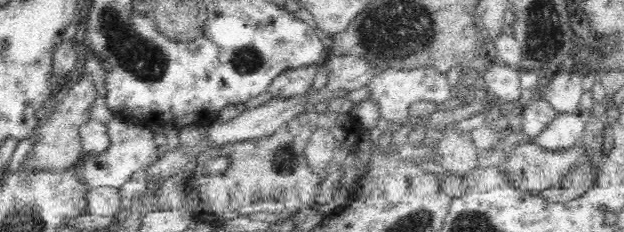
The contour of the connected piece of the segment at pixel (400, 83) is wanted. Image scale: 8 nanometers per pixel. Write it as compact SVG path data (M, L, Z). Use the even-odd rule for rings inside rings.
M431 67L411 70L385 69L371 82L371 98L381 104L381 112L387 120L403 122L408 118L410 104L420 100L436 102L440 106L448 106L455 98L456 89L451 88L447 73L441 73Z

